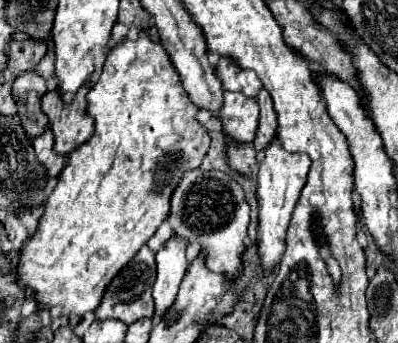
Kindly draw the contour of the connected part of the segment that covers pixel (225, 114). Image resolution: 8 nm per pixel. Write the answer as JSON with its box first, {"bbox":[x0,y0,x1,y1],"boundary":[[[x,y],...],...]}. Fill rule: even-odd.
{"bbox":[219,92,259,144],"boundary":[[[225,92],[219,114],[223,134],[229,134],[229,138],[237,138],[237,142],[241,144],[251,144],[257,130],[257,116],[259,106],[255,98]]]}

